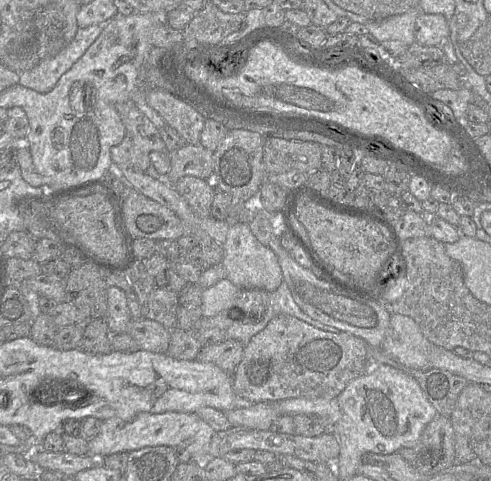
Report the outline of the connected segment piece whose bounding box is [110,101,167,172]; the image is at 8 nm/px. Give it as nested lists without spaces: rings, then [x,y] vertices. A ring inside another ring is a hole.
[[[130,101],[114,104],[124,127],[122,141],[110,148],[116,170],[146,172],[152,151],[167,151],[159,129]]]

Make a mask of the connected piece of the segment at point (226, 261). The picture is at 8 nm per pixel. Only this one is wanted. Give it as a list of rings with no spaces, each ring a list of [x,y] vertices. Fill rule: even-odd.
[[[231,223],[222,246],[223,258],[221,263],[226,271],[226,278],[239,289],[263,289],[272,292],[283,282],[282,271],[276,254],[268,246],[257,240],[247,223]]]

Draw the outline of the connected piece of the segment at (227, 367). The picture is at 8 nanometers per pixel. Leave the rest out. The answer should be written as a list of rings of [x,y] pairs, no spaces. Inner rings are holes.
[[[224,340],[218,344],[204,346],[200,349],[197,360],[213,363],[226,373],[233,375],[241,362],[244,345],[235,340]]]

